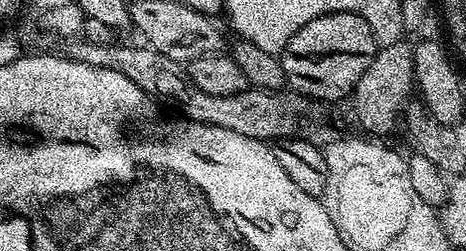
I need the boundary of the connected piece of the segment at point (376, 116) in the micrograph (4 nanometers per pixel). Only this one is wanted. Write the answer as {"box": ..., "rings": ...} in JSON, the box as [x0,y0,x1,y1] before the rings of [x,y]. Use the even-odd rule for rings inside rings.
{"box":[351,41,414,136],"rings":[[[405,41],[379,47],[361,75],[351,94],[351,103],[359,107],[359,115],[367,125],[367,133],[372,136],[391,132],[404,114],[405,106],[410,100],[414,88],[414,50]]]}

